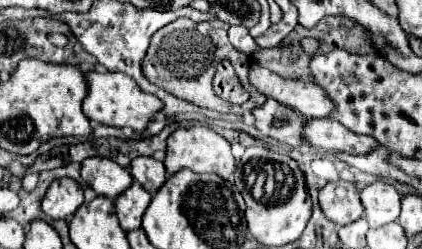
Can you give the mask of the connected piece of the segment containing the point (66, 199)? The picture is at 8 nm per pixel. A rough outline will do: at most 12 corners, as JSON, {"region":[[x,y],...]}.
{"region":[[58,179],[42,199],[42,211],[68,221],[82,203],[74,179]]}

